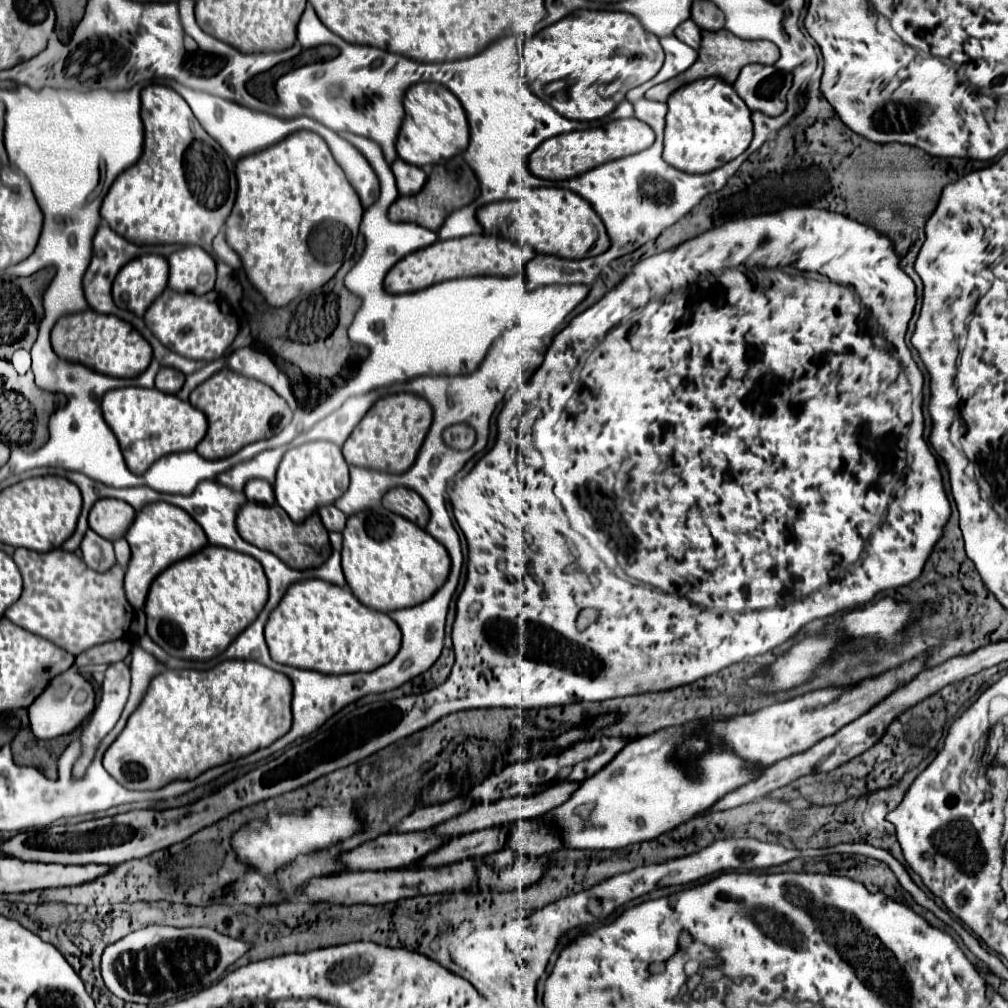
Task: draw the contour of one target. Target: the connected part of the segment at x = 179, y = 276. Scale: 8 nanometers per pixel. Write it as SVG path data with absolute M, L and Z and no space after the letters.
M185 247L169 257L169 287L205 295L215 287L215 261L201 247Z

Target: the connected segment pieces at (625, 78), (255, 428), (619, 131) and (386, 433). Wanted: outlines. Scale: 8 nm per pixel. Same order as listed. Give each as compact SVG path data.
M577 9L565 19L541 29L535 37L525 41L523 65L531 91L549 101L557 113L575 121L593 121L609 115L623 99L625 93L645 81L649 81L663 65L663 49L653 33L645 31L637 17L621 11L589 11Z
M229 367L217 371L213 377L203 381L191 393L189 403L203 411L209 421L207 435L195 449L205 459L223 459L253 441L269 439L279 433L291 419L291 411L285 399L281 399L269 385L233 373Z
M635 117L617 119L617 121L607 123L605 127L573 131L573 133L551 137L549 141L541 143L535 149L535 153L531 153L529 169L531 169L533 175L537 175L541 179L547 179L547 181L571 179L571 177L577 177L577 175L593 169L595 165L603 165L607 161L639 153L639 151L651 147L653 141L655 141L655 133L647 123L643 123Z
M413 393L387 395L367 411L367 415L349 435L349 439L343 445L343 457L349 465L389 473L403 473L413 465L419 447L431 427L431 421L433 421L433 409L423 397Z

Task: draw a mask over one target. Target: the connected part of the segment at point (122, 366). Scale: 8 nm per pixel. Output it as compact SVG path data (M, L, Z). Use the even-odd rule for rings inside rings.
M93 309L61 317L51 331L51 345L61 359L81 363L111 377L137 377L151 363L151 345L131 323L115 315L99 315Z

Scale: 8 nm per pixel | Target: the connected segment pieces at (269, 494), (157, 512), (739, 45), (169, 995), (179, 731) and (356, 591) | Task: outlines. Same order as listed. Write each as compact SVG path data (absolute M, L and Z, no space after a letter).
M251 479L245 485L245 495L253 503L263 503L263 505L273 505L275 495L273 495L273 485L265 479Z
M165 501L149 503L145 509L141 509L131 523L127 535L125 535L129 547L131 547L131 561L125 571L125 597L133 609L143 609L147 591L151 581L169 565L173 565L179 559L185 559L197 551L201 551L207 545L207 537L183 509L169 505Z
M721 29L721 31L703 31L701 33L703 37L703 43L701 43L701 49L699 49L699 59L695 61L695 65L691 65L685 73L665 81L665 83L659 83L655 87L651 87L645 97L651 99L651 101L667 101L667 97L679 89L681 85L685 83L691 83L691 81L697 81L701 77L719 77L727 83L733 83L739 75L739 71L749 65L749 63L763 63L763 65L773 65L777 59L779 59L779 49L777 45L769 43L769 41L745 41L745 39L739 39L735 37L733 33Z
M149 925L143 927L139 931L133 931L129 935L125 935L121 941L109 945L103 951L101 957L101 975L105 979L107 989L125 999L125 1001L133 1001L133 1003L145 1003L145 1005L165 1005L183 997L191 997L199 991L203 991L205 987L217 983L225 969L229 965L233 965L239 957L243 957L247 951L251 951L251 943L245 943L241 939L233 939L229 935L223 935L215 929L209 927L185 927L185 929L177 929L177 927L161 927L161 925Z
M227 659L223 663L219 663L217 667L209 669L209 671L195 671L195 669L169 669L165 673L159 673L151 679L149 683L149 689L143 697L143 701L139 703L139 709L133 711L133 715L129 717L125 729L121 731L121 735L111 743L111 747L105 751L105 757L103 757L103 767L107 769L109 775L113 775L123 787L127 789L137 789L137 791L145 791L145 789L161 789L165 787L167 783L175 781L175 779L195 779L199 777L201 773L205 773L207 769L211 767L217 767L217 765L223 765L227 761L235 761L239 757L245 757L257 749L263 749L263 747L269 747L275 739L283 737L289 729L291 729L291 697L293 697L293 685L291 685L291 679L283 673L277 673L257 661L241 661L241 659Z
M381 507L359 511L347 519L341 565L353 595L365 607L387 613L427 601L445 583L451 559L447 549L425 529Z

